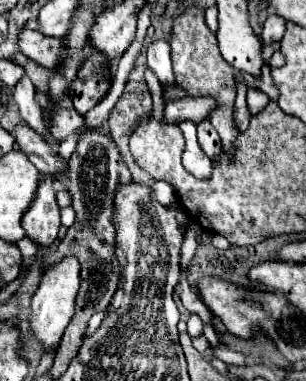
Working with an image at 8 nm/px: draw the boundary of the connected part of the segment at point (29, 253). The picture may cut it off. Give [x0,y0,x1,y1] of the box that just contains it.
[17,236,38,271]

